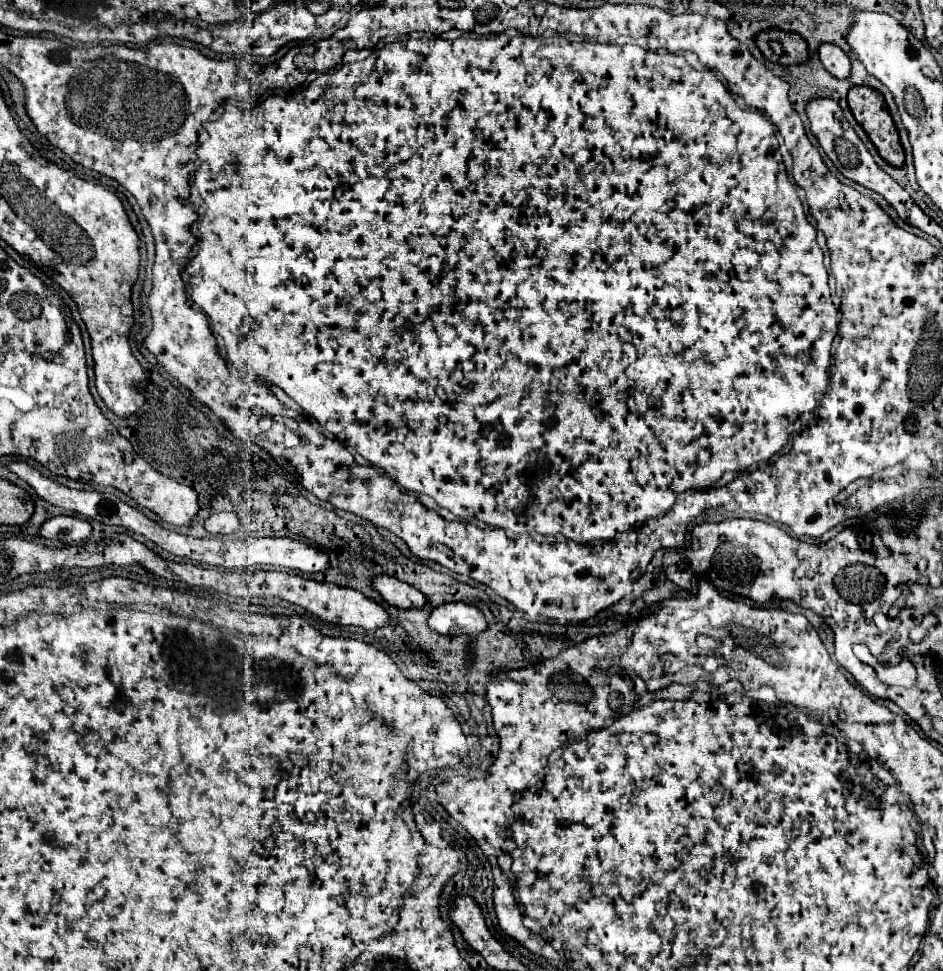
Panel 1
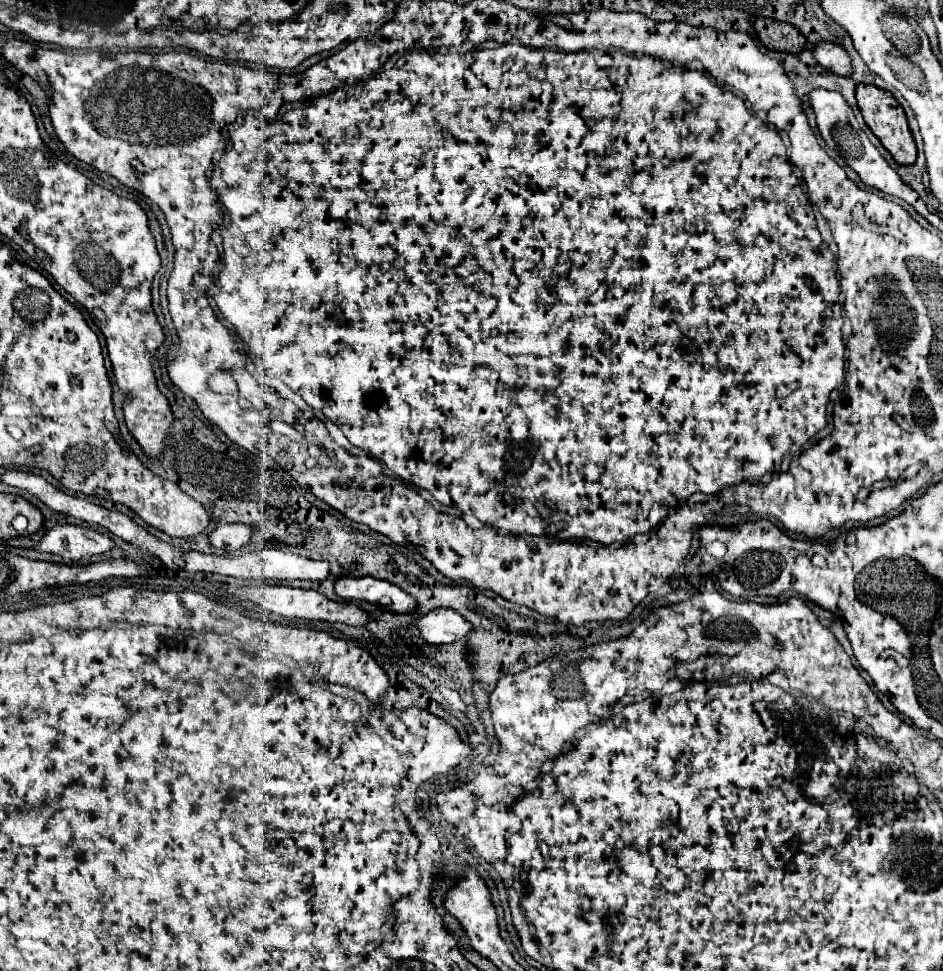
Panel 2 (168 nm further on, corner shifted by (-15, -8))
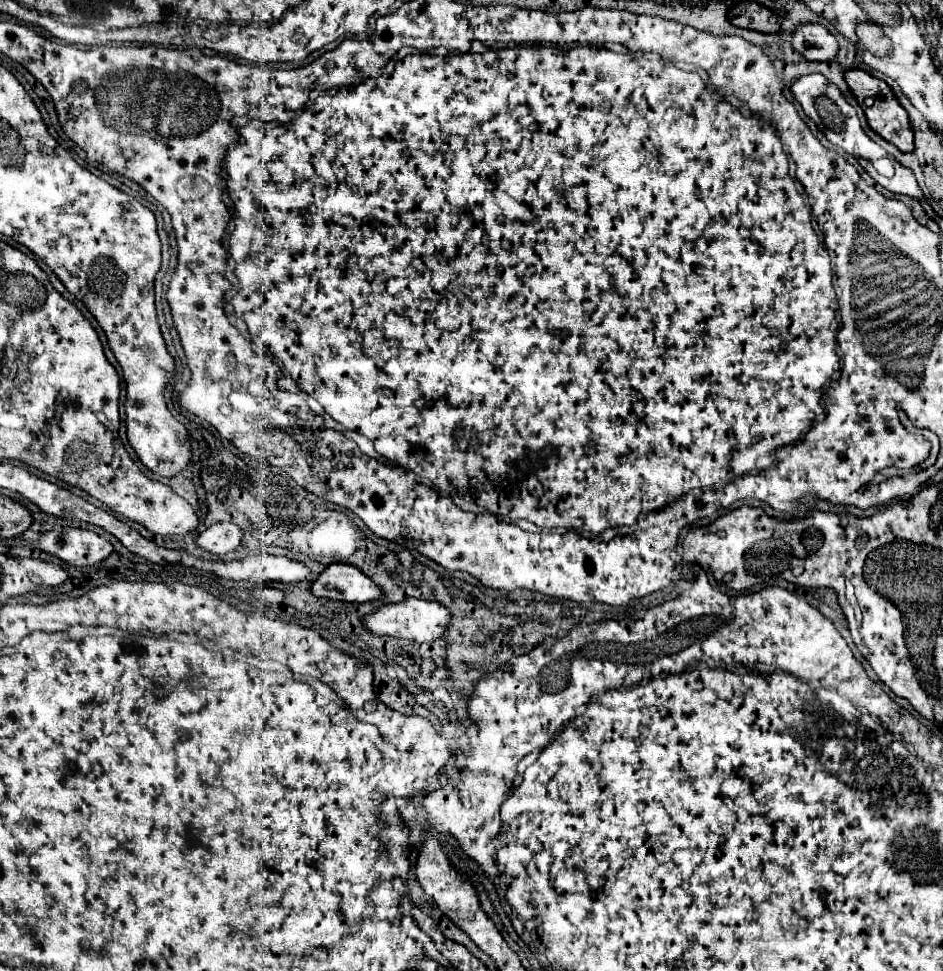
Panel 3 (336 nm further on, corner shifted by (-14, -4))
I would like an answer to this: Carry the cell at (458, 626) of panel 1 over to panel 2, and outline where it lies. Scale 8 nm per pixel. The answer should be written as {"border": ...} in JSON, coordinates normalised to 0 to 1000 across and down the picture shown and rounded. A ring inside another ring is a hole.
{"border":[[[460,627],[452,633],[443,633],[439,637],[439,644],[443,646],[448,658],[454,664],[473,664],[479,660],[486,660],[498,652],[498,642],[486,633],[481,627]]]}

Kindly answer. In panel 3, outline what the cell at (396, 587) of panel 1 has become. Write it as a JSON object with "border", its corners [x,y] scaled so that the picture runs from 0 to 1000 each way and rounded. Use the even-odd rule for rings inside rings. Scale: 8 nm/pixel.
{"border":[[[353,580],[349,582],[332,600],[330,611],[336,615],[372,619],[372,621],[387,621],[406,617],[406,609],[398,605],[398,600],[385,592],[379,584]]]}

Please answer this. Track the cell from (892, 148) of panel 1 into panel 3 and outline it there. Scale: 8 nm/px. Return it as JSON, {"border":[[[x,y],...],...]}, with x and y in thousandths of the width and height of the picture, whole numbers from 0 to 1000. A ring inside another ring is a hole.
{"border":[[[902,71],[896,75],[896,83],[902,92],[902,96],[909,100],[909,106],[913,108],[917,120],[919,120],[919,127],[922,131],[932,137],[938,145],[947,147],[953,156],[958,158],[966,158],[970,153],[970,147],[968,147],[968,135],[966,135],[966,127],[964,127],[964,120],[962,120],[962,114],[953,108],[953,104],[949,102],[945,90],[934,83],[934,81],[928,81],[924,79],[922,75],[917,73],[909,73],[909,71]]]}

